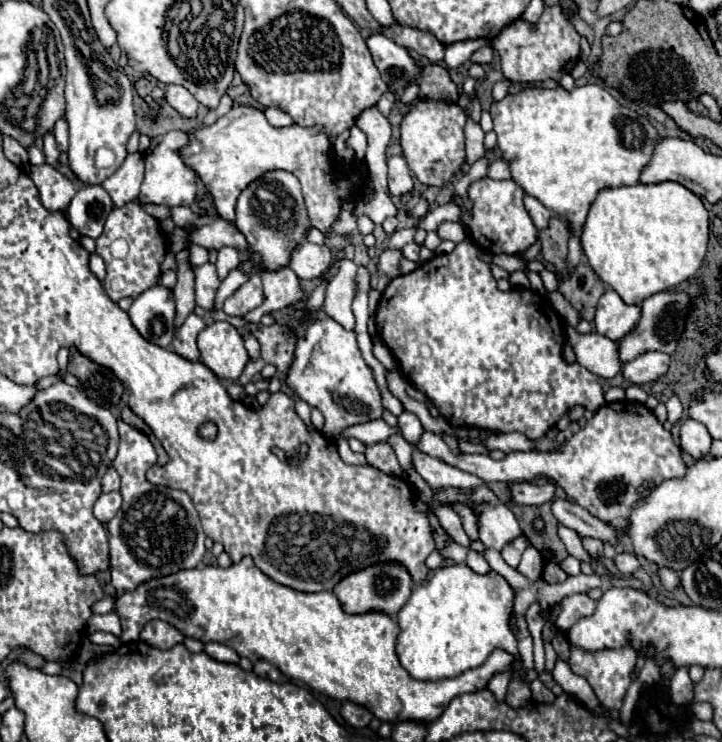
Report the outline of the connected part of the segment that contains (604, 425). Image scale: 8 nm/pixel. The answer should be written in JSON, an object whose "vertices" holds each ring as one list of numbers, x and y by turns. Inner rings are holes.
{"vertices":[[629,400,603,404,595,416,555,452,511,452,503,460,493,460,491,456,481,454,457,456,449,450,443,438,433,432,423,432,415,446,429,456,483,478,487,484,531,482,537,476,549,476,573,502,615,526,619,536,625,536,625,524,635,500,647,496,649,490,663,480,685,474,681,448,673,442,671,432,663,428,649,408]]}

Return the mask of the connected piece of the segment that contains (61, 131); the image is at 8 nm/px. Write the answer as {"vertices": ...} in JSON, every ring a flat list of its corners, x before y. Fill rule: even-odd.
{"vertices":[[61,118,55,124,55,140,57,140,57,148,61,152,65,152,65,148,67,148,67,136,69,136,69,128,67,128,65,118]]}

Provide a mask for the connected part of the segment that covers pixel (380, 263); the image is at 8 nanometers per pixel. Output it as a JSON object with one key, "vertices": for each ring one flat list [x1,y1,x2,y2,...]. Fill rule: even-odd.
{"vertices":[[385,248,379,258,377,258,377,274,379,276,389,276,395,278,401,274,401,260,403,260,403,252,401,250,393,250,393,248]]}

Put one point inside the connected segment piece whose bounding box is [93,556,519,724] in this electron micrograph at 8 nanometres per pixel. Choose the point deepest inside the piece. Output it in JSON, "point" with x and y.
{"point":[352,657]}

